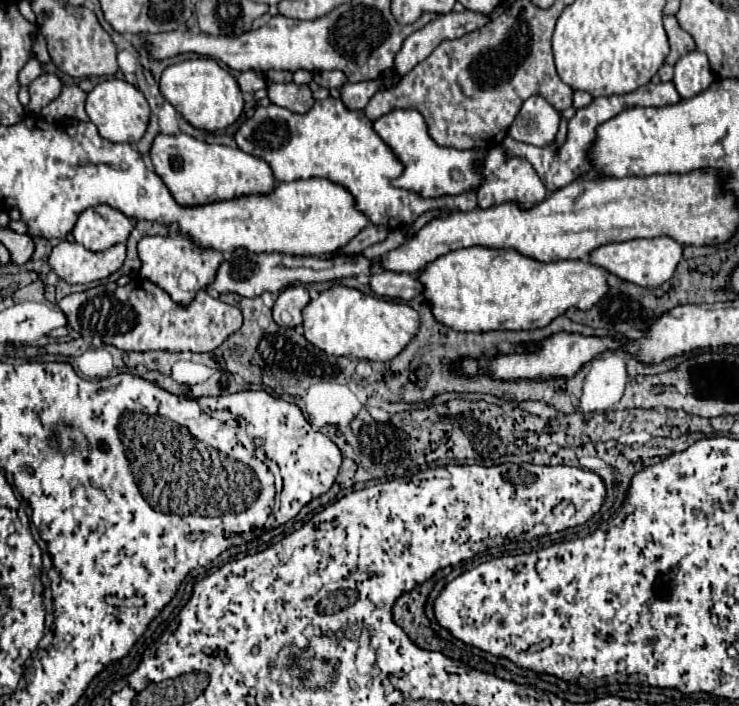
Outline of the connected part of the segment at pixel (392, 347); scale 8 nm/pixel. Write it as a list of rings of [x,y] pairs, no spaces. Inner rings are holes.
[[[334,286],[322,292],[304,310],[304,336],[310,344],[332,356],[354,356],[360,360],[392,360],[412,340],[418,324],[420,316],[414,308],[346,286]]]

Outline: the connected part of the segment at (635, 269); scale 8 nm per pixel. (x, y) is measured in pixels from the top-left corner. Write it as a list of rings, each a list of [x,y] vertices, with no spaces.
[[[658,236],[658,238],[636,238],[636,240],[628,240],[628,242],[616,242],[616,244],[604,244],[596,250],[590,252],[590,264],[604,268],[606,272],[644,286],[644,288],[654,288],[654,286],[662,286],[666,280],[672,278],[676,264],[682,260],[682,246],[666,236]]]

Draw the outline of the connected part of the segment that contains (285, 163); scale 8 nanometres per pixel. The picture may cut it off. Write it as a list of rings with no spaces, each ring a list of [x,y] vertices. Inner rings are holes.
[[[332,96],[316,100],[312,110],[306,114],[294,114],[276,104],[266,108],[258,106],[256,114],[238,128],[234,140],[242,152],[264,160],[278,182],[316,176],[344,186],[354,196],[358,212],[362,212],[372,224],[388,226],[390,230],[410,226],[424,212],[440,210],[440,216],[446,216],[478,208],[474,190],[460,196],[426,200],[414,192],[392,186],[392,180],[402,174],[402,164],[394,158],[392,150],[378,138],[378,134],[374,134],[372,122],[362,110],[348,110]]]

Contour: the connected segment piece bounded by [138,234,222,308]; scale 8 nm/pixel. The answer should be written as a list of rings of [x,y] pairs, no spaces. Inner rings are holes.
[[[168,234],[168,236],[148,236],[148,238],[142,238],[142,240],[138,242],[138,258],[140,258],[140,262],[142,262],[142,266],[140,266],[140,276],[146,278],[146,280],[150,280],[150,282],[154,282],[158,288],[162,288],[166,294],[170,294],[170,298],[172,298],[178,306],[184,306],[184,308],[190,306],[190,302],[194,300],[194,296],[196,296],[198,290],[206,288],[206,286],[214,280],[214,276],[216,276],[216,272],[218,272],[218,268],[220,268],[220,264],[222,264],[222,254],[220,254],[220,252],[202,250],[202,248],[194,246],[194,244],[190,242],[190,238],[186,238],[186,236],[182,236],[182,234]],[[184,270],[192,272],[192,274],[198,278],[196,288],[190,290],[190,292],[184,292],[184,290],[178,288],[178,278],[180,278],[180,274],[182,274]]]

